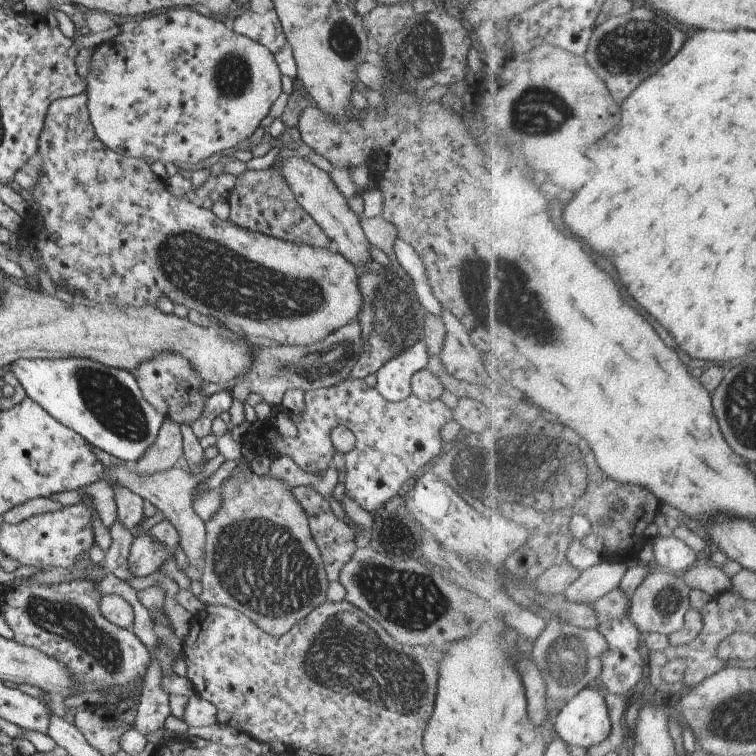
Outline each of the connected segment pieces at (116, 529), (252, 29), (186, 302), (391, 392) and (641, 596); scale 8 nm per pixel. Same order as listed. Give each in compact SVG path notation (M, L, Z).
M115 519L108 529L110 536L109 546L104 550L104 559L101 562L103 571L111 573L118 579L126 582L128 572L126 558L134 536L131 530L125 528L119 519Z
M243 8L243 14L233 20L233 30L263 45L271 54L285 46L282 26L274 9L265 14L251 12Z
M85 93L63 97L54 100L47 109L45 120L38 138L38 152L41 154L41 174L39 175L32 193L37 201L37 220L41 228L37 230L37 240L33 238L35 227L31 230L21 228L20 233L25 239L25 248L14 260L23 270L26 276L22 283L35 277L37 282L38 268L45 268L54 284L74 293L77 298L86 297L98 303L112 305L129 304L135 307L156 306L159 295L166 296L174 304L182 304L188 310L196 310L199 314L213 319L227 327L233 334L247 338L269 338L280 342L281 345L311 345L323 340L339 327L351 323L356 318L362 305L362 298L357 289L357 270L339 253L330 252L329 249L312 247L311 245L295 244L275 237L270 237L255 231L250 231L235 226L231 221L219 220L209 209L195 206L186 197L175 198L167 189L163 180L156 178L149 169L149 165L143 159L124 157L108 149L94 133L88 110L86 109L87 97Z
M415 342L388 358L375 372L375 388L388 401L400 401L411 394L410 378L425 368L429 354L422 342Z
M653 569L631 598L630 619L638 626L642 634L664 633L671 636L686 626L686 616L692 608L691 589L683 575L662 569Z

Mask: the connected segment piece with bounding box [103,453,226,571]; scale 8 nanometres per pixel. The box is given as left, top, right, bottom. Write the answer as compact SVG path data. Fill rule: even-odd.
M220 453L216 454L211 460L207 460L199 470L199 472L188 472L181 464L173 466L171 469L153 473L151 476L142 477L133 472L132 464L122 462L121 467L105 467L104 478L105 482L113 481L121 483L126 489L129 489L133 494L140 496L142 500L148 500L155 506L156 510L167 519L179 535L180 547L183 554L187 558L187 563L201 571L204 564L204 542L206 539L204 522L191 509L191 492L193 487L202 482L205 478L213 474L217 468L226 461Z

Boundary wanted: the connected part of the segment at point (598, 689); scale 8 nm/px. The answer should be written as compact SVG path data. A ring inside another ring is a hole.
M597 683L595 686L587 687L575 695L554 718L553 728L569 746L581 746L589 750L591 747L600 745L609 738L611 734L611 718L607 712L605 696L609 694L604 684Z

